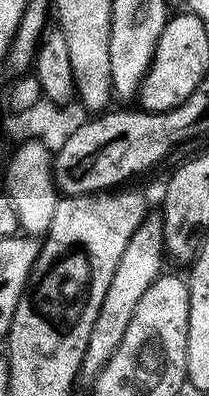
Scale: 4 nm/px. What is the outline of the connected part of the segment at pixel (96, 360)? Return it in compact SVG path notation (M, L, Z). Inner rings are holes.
M152 212L144 217L134 236L130 236L122 252L122 260L118 260L118 268L114 268L114 280L110 280L110 288L106 288L106 300L102 300L102 308L98 308L98 320L94 320L94 332L90 332L90 344L86 344L83 369L85 375L99 374L101 368L110 360L122 336L126 336L126 324L130 324L130 316L134 316L138 300L142 300L146 288L159 278L165 269L164 258L166 259L164 220L159 213Z

